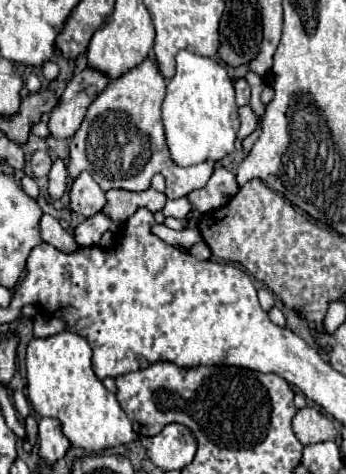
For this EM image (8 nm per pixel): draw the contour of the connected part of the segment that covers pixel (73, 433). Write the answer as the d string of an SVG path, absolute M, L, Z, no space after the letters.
M63 331L47 339L33 339L27 347L27 397L35 413L61 421L71 445L97 453L138 439L117 397L109 393L91 369L91 347L77 333Z

